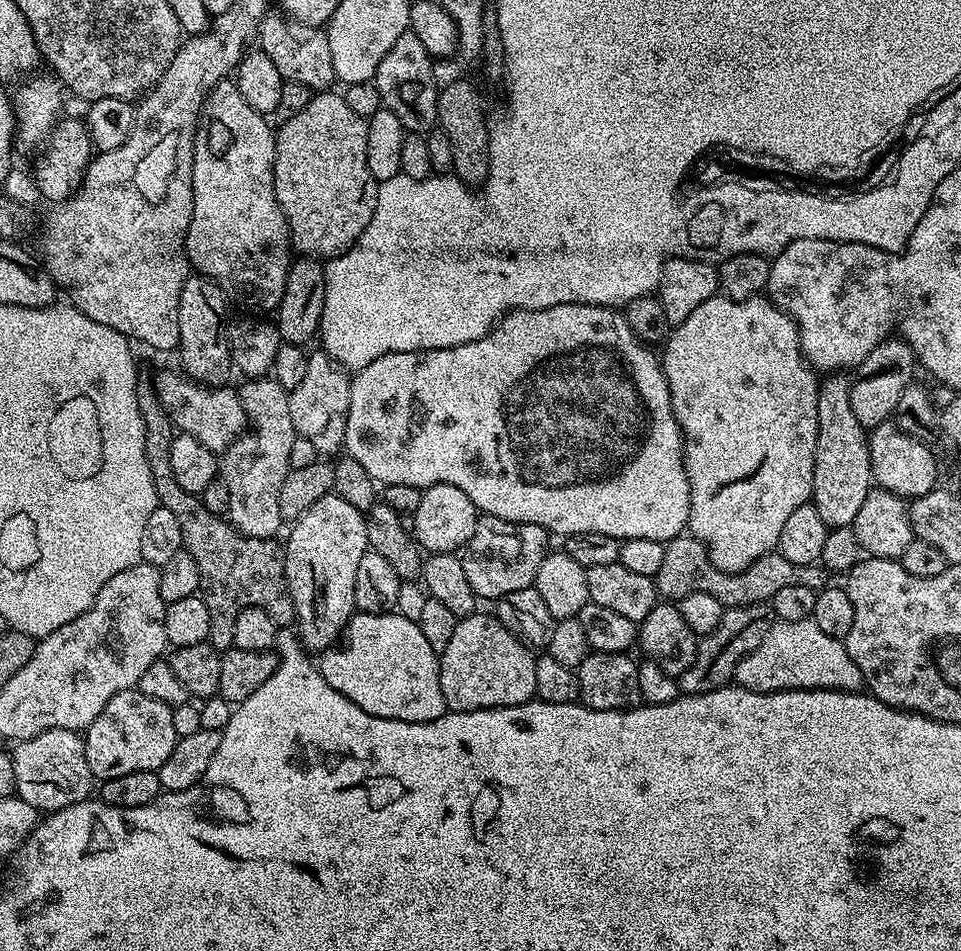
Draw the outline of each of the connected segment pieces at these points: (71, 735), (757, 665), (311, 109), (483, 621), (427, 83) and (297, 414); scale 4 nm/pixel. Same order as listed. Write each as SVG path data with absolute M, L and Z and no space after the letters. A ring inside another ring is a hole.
M55 728L46 730L37 736L31 736L29 740L19 741L11 749L10 755L14 762L14 782L16 783L16 796L25 800L27 804L41 813L57 812L60 808L74 806L78 802L89 799L88 792L94 788L94 777L90 766L86 762L86 750L84 741L79 731L70 728Z
M811 619L773 623L760 645L740 659L734 680L739 687L748 688L752 692L788 692L792 688L829 688L835 692L859 692L865 687L862 670L854 666L854 658L850 658L843 640L835 640L830 638L830 634L822 634L822 630L818 630Z
M332 90L313 95L312 101L290 122L279 125L274 154L274 190L276 200L284 215L290 244L301 257L327 262L346 254L358 242L358 238L370 226L378 202L380 184L370 174L366 163L366 138L368 125L365 117L354 114L346 106L343 95Z
M473 614L457 619L450 646L439 653L440 685L449 712L477 712L487 708L513 708L536 696L533 649L510 634L495 615Z
M409 30L402 34L402 38L398 38L398 42L394 42L394 46L390 46L386 58L382 58L376 67L374 83L381 105L398 114L402 126L409 132L427 134L437 127L436 103L440 97L440 88L435 84L436 72L432 64L433 56Z
M317 350L308 357L306 379L298 385L298 390L288 393L290 422L294 422L297 437L303 443L305 440L321 457L335 457L344 448L351 389L349 373L327 352Z

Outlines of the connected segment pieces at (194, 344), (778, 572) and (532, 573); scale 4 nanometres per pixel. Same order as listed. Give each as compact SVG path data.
M199 274L189 275L184 284L182 298L178 302L178 332L180 334L179 367L189 379L209 386L224 386L228 375L234 372L232 350L229 344L229 329L224 324L224 315L229 305L216 281Z
M691 534L675 536L665 543L664 549L665 559L654 579L657 593L668 602L679 602L686 594L714 594L714 598L718 598L718 602L722 602L725 608L737 608L743 604L762 604L771 601L772 596L778 594L778 590L791 584L810 586L817 590L826 584L826 572L823 567L791 564L776 550L758 558L741 572L724 572L712 564L704 543Z
M487 514L477 515L474 534L462 549L460 561L466 570L466 582L481 601L495 602L514 590L531 588L545 556L549 555L548 533L537 524L519 524Z

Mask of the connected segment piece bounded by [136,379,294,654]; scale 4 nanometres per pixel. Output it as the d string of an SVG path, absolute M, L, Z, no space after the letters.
M141 379L136 386L136 397L138 410L142 414L144 461L148 463L148 469L152 475L152 490L156 492L158 504L169 511L171 523L181 532L183 551L188 552L190 558L194 558L194 562L198 562L200 586L206 602L206 610L210 610L212 623L207 643L213 644L217 652L221 654L227 652L232 647L234 638L234 618L238 618L238 614L244 608L264 608L266 614L270 614L270 618L274 618L278 626L291 625L294 620L294 609L292 596L288 592L284 548L276 545L277 541L272 538L259 540L253 536L243 536L225 517L210 514L210 510L206 510L204 501L199 495L182 490L182 486L178 486L178 478L174 478L174 469L170 466L170 446L178 432L159 400L155 383L151 379Z

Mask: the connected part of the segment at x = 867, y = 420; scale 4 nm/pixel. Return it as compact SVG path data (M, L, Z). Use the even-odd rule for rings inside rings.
M903 338L883 340L858 366L858 372L864 377L855 381L850 390L850 404L854 406L854 418L866 430L877 428L880 424L889 423L893 419L898 398L902 398L905 388L913 379L912 371L918 368L915 352Z

